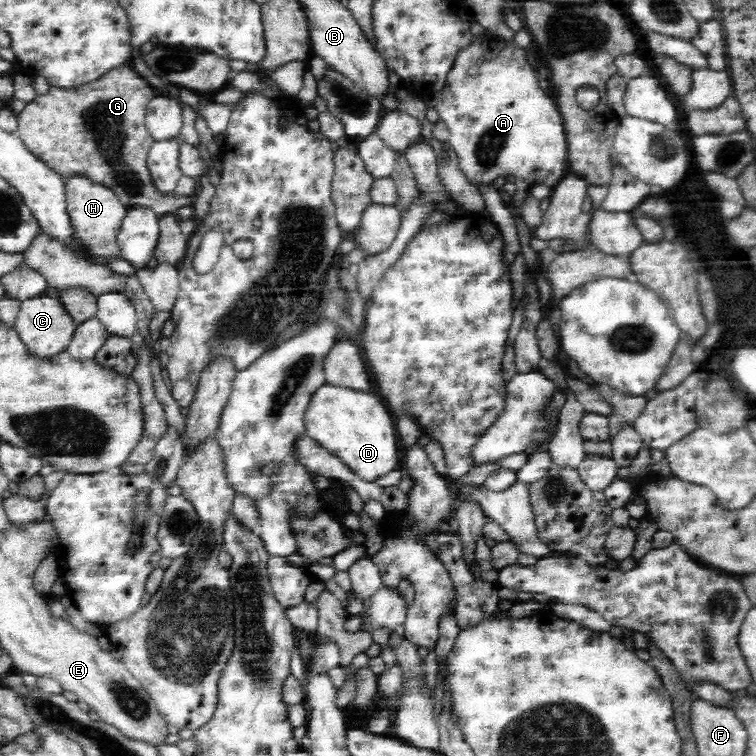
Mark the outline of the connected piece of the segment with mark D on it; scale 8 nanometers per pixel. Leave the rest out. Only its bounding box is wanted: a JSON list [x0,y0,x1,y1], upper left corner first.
[303,382,402,484]

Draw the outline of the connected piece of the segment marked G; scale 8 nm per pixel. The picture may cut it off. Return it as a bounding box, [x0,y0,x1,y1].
[16,65,174,217]

